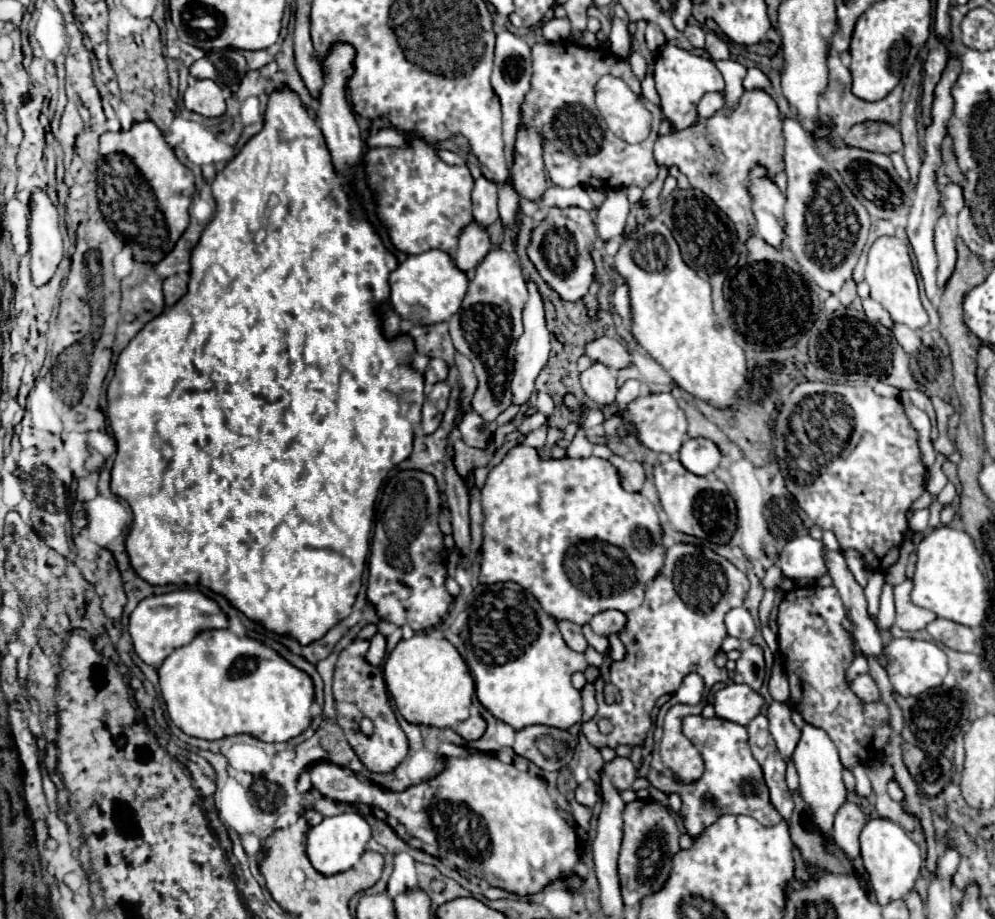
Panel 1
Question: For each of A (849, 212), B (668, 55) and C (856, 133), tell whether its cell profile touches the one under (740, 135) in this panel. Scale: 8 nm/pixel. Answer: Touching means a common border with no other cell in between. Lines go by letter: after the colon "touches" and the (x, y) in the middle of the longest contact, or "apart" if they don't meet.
A: touches (783, 143)
B: touches (687, 126)
C: apart

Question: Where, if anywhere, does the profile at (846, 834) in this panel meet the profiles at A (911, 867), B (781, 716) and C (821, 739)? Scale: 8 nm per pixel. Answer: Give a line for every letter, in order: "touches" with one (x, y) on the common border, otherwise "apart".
A: touches (859, 838)
B: apart
C: touches (836, 815)

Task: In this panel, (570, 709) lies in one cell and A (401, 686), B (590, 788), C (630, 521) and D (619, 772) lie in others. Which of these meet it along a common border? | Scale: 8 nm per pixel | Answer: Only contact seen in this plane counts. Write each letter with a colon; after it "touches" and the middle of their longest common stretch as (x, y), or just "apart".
A: touches (471, 676)
B: apart
C: touches (528, 592)
D: apart

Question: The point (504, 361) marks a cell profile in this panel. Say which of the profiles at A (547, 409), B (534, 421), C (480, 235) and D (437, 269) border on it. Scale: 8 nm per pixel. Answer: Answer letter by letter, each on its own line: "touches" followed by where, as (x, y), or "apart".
A: apart
B: apart
C: touches (483, 258)
D: touches (462, 301)

